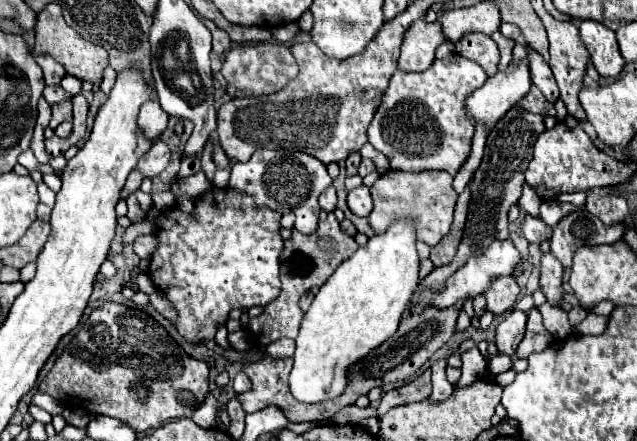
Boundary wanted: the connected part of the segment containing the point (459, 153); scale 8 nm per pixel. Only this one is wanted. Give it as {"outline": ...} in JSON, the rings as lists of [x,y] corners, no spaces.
{"outline":[[[453,56],[449,60],[435,60],[429,70],[425,72],[401,72],[397,70],[383,94],[383,102],[377,108],[373,122],[367,130],[369,144],[383,152],[391,164],[393,170],[405,170],[405,172],[423,172],[423,170],[443,170],[455,176],[463,162],[467,160],[471,152],[471,138],[475,132],[473,118],[465,112],[465,100],[469,94],[473,94],[477,88],[485,84],[487,76],[483,68],[467,58]]]}

